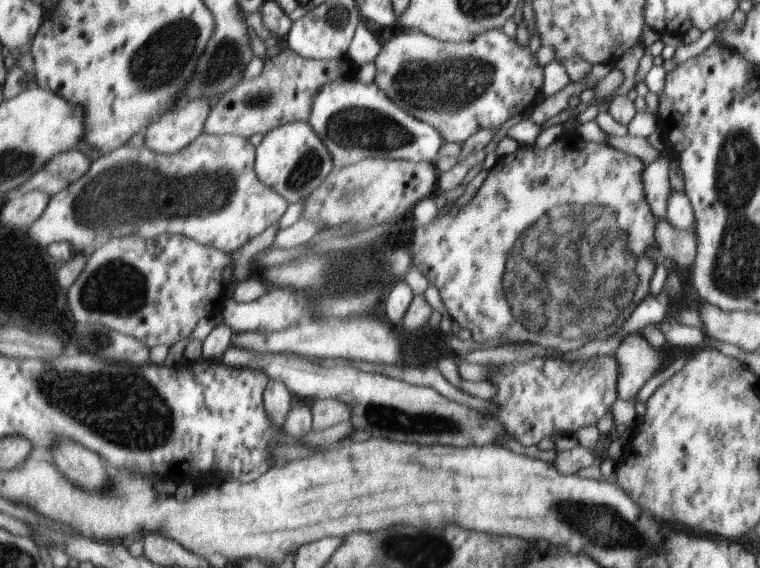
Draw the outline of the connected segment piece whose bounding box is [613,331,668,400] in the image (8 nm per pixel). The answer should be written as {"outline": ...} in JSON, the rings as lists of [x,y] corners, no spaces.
{"outline":[[[634,331],[620,342],[613,356],[616,358],[619,378],[619,398],[624,400],[632,399],[632,396],[654,376],[654,372],[668,359],[668,352],[661,348],[650,346],[640,332]]]}

